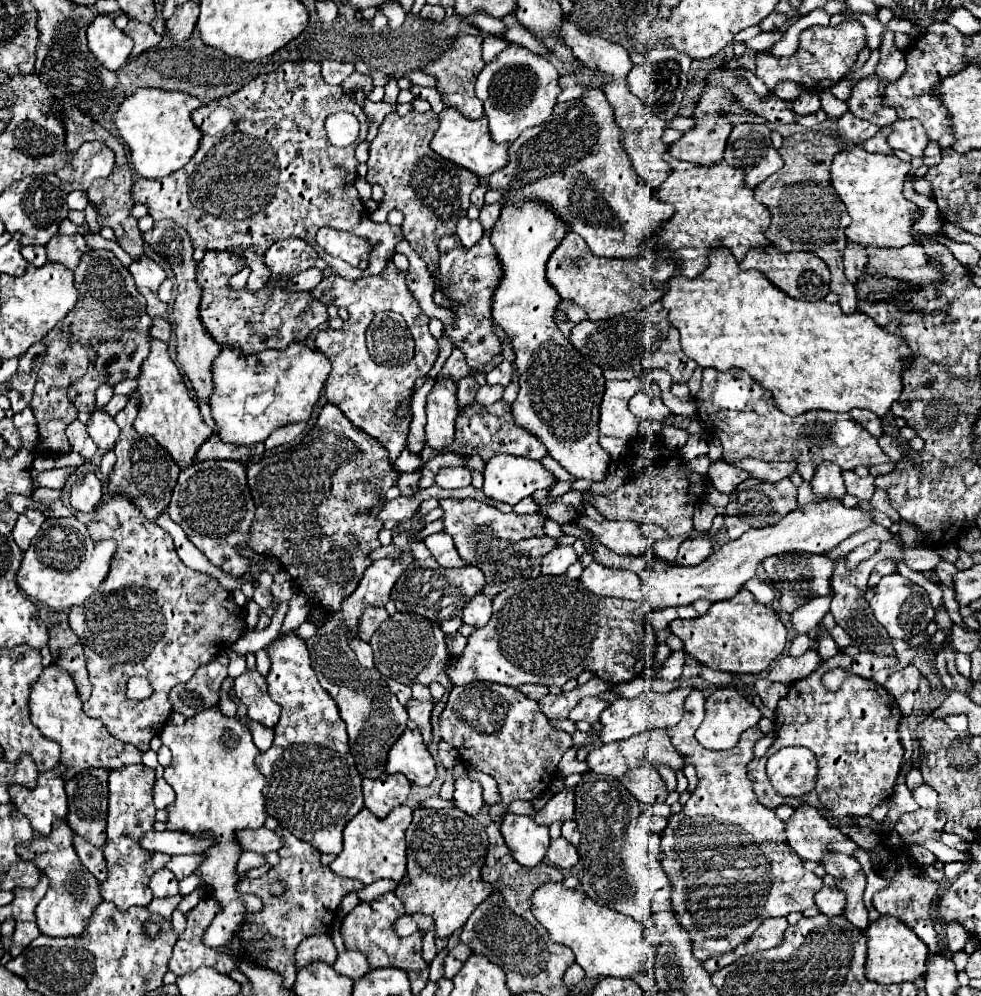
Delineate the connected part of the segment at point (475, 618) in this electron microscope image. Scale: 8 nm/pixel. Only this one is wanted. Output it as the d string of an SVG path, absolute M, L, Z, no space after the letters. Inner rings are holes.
M478 594L464 608L462 620L464 620L464 624L480 628L480 626L486 626L486 622L490 620L490 616L492 616L492 596Z

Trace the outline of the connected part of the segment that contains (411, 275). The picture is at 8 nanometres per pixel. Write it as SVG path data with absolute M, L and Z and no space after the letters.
M402 240L396 246L396 252L404 254L410 262L410 268L406 272L406 284L412 292L412 296L418 300L422 306L422 312L430 318L438 318L444 326L450 326L454 322L450 310L442 310L438 304L434 304L432 294L434 294L434 280L426 270L426 264L422 258L411 248L408 241Z

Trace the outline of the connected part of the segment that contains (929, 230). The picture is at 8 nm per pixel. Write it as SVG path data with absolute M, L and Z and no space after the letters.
M908 178L904 182L904 194L906 194L906 198L910 198L910 202L914 202L916 206L920 206L924 210L924 216L914 224L914 230L916 232L924 232L924 234L938 234L940 232L938 206L936 206L936 202L932 198L918 194L912 188L912 182L914 182L914 178Z

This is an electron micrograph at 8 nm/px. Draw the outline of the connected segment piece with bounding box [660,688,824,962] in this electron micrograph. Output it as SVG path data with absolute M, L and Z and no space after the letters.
M696 688L686 698L684 718L668 728L674 748L686 762L696 766L698 786L684 808L668 818L660 842L662 870L670 872L672 882L672 910L682 928L690 932L694 926L692 950L700 962L728 954L744 944L762 924L760 914L774 918L812 908L814 894L824 888L822 878L808 872L798 854L790 850L784 834L786 824L774 810L758 802L750 786L748 762L762 734L750 728L732 750L706 750L694 738L702 722L702 710L704 696Z

